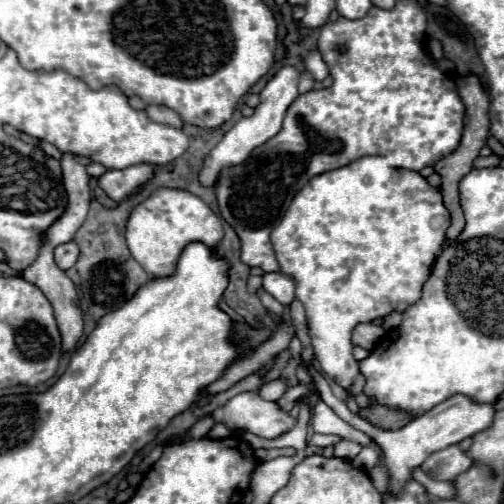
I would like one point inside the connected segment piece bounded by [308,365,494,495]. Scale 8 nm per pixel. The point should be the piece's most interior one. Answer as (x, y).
(406, 448)

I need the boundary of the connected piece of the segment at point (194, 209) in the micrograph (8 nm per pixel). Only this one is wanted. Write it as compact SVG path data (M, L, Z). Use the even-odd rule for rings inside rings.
M158 189L148 201L132 211L126 225L128 249L150 279L174 275L176 261L188 243L198 241L210 251L216 251L222 237L224 229L220 217L202 199L180 189Z

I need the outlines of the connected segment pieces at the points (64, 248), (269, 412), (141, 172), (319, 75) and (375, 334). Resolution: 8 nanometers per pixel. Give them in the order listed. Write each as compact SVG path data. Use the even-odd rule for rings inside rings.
M70 241L70 243L62 243L62 245L58 245L56 249L54 249L54 261L56 261L56 265L62 269L62 271L66 271L66 269L70 269L74 263L76 263L76 259L78 259L78 245L74 243L74 241Z
M246 391L232 397L212 415L232 433L236 429L242 429L266 439L276 439L296 425L296 419L290 413L280 409L276 401L262 399L258 391Z
M140 163L140 165L120 169L120 171L116 171L116 169L106 171L98 179L98 183L110 199L114 199L116 203L122 203L130 195L134 195L152 177L154 177L154 165Z
M312 49L312 51L310 51L306 69L312 73L312 77L314 77L316 81L322 81L322 79L328 75L328 65L322 61L322 55L320 55L318 49Z
M360 323L356 325L356 329L352 331L352 343L364 347L366 351L370 351L374 347L374 343L384 335L384 327L382 325L374 325L374 323Z

